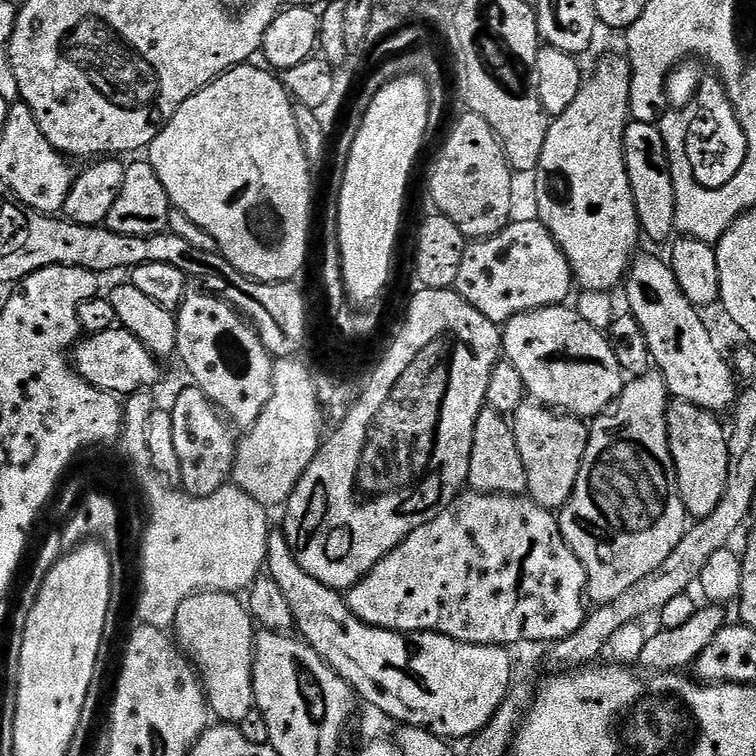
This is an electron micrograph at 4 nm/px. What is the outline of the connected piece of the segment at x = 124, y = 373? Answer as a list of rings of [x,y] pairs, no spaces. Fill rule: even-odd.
[[[113,326],[105,332],[97,332],[81,339],[74,349],[74,367],[81,378],[104,392],[136,394],[139,388],[148,388],[160,380],[157,357],[134,334],[125,328]]]

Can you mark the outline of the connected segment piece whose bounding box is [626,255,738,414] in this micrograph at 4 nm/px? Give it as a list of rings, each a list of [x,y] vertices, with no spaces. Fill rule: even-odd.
[[[642,256],[633,263],[626,277],[628,308],[648,343],[648,352],[657,364],[653,365],[666,382],[669,397],[693,403],[708,412],[723,414],[738,400],[738,376],[729,357],[727,360],[720,353],[711,330],[700,317],[703,316],[701,309],[692,304],[686,294],[682,294],[671,263],[664,261],[663,264],[656,256]]]

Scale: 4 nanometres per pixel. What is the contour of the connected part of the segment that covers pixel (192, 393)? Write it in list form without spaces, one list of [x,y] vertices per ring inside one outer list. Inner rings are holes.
[[[195,386],[187,387],[182,389],[177,394],[176,401],[170,404],[174,422],[174,446],[177,448],[178,462],[182,465],[182,488],[189,496],[209,496],[229,483],[232,467],[235,465],[238,436],[233,425],[225,419],[220,409],[210,402],[210,398],[206,398],[206,394],[202,394]]]

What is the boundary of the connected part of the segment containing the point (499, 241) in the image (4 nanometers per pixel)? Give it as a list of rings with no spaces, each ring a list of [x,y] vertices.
[[[513,219],[498,234],[469,243],[462,254],[462,266],[458,266],[454,290],[498,326],[524,312],[564,304],[572,284],[574,288],[574,273],[566,254],[544,223],[531,219]]]

